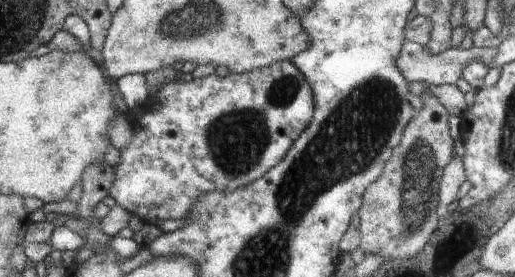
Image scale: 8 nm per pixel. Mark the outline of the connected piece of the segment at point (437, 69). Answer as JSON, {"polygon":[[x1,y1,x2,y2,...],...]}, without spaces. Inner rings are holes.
{"polygon":[[406,40,402,45,400,54,397,58,397,67,401,69,402,76,406,80,425,80,435,85,454,85,456,80,461,77,463,68,474,61,480,61,490,68,498,48,494,47,472,47,469,49,450,48,438,54,432,54,424,50,422,45,417,42]]}

